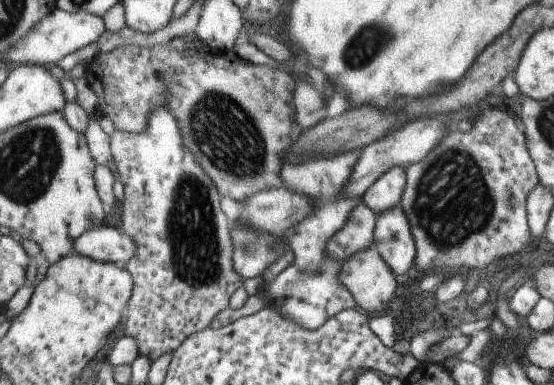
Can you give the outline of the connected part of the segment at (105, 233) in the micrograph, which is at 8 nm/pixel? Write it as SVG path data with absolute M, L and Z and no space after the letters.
M100 226L86 232L74 244L73 252L88 256L98 262L124 262L136 256L138 244L122 232L122 229L112 226Z

